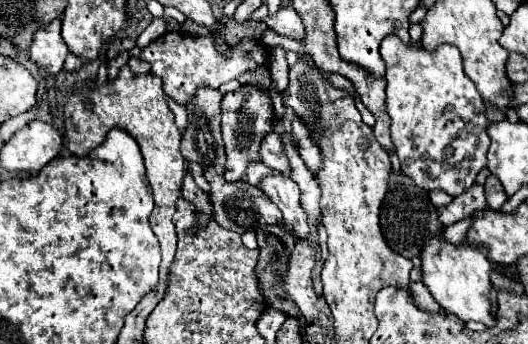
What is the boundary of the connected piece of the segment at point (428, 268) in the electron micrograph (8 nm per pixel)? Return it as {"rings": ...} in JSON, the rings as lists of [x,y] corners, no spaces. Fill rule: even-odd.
{"rings":[[[431,237],[421,251],[421,269],[423,285],[431,291],[435,301],[449,313],[457,315],[463,321],[479,321],[485,327],[495,327],[497,317],[493,315],[493,303],[489,293],[493,291],[491,283],[491,261],[483,251],[475,251],[469,245],[451,245],[441,241],[441,237]]]}

